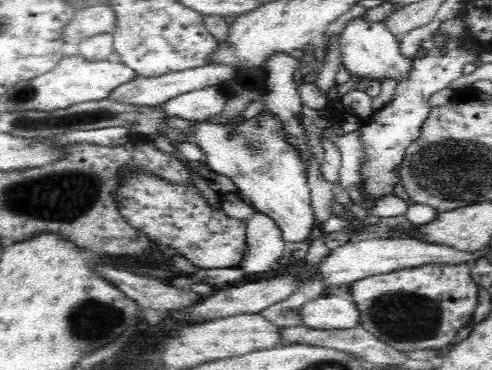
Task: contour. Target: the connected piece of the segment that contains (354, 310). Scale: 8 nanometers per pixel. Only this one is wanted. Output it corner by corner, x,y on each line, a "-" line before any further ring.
337,289
305,302
298,310
303,326
329,330
359,326
359,309
349,291

